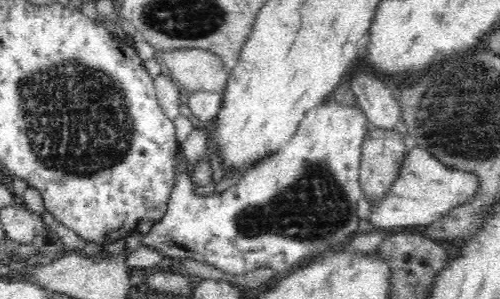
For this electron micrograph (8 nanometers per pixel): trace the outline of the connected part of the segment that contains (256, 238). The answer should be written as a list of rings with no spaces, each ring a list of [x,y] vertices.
[[[333,99],[321,102],[303,116],[289,142],[255,162],[240,178],[239,184],[207,196],[195,192],[182,151],[182,168],[171,192],[169,210],[159,224],[152,226],[141,240],[141,245],[151,248],[163,258],[198,260],[232,275],[265,267],[284,272],[303,264],[312,254],[343,246],[357,233],[361,216],[360,156],[361,144],[368,132],[368,119],[357,104],[339,104]]]

